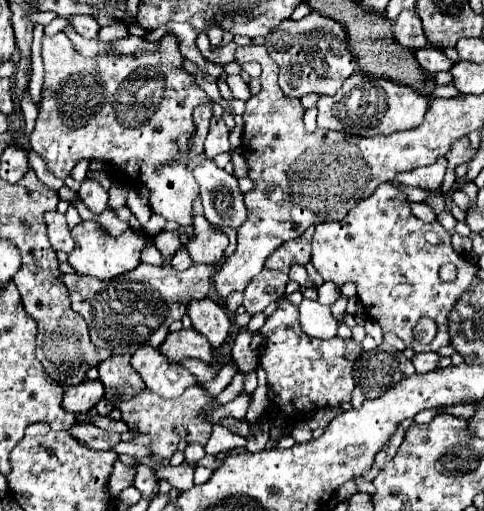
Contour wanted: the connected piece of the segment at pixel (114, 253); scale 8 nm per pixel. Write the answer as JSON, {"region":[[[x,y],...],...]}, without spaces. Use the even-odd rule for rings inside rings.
{"region":[[[80,222],[78,226],[72,228],[72,238],[74,238],[76,246],[68,256],[70,266],[78,274],[94,276],[98,280],[112,280],[140,264],[140,250],[144,248],[144,236],[146,234],[138,236],[134,230],[128,230],[120,238],[110,238],[100,230],[100,226],[96,222]]]}

